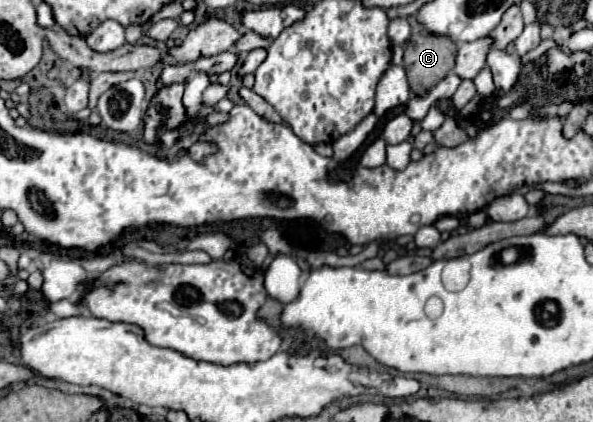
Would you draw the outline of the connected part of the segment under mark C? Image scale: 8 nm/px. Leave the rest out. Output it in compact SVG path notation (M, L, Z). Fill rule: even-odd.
M418 33L406 41L404 69L410 89L418 95L428 91L434 83L452 71L458 47L450 37L436 33Z

